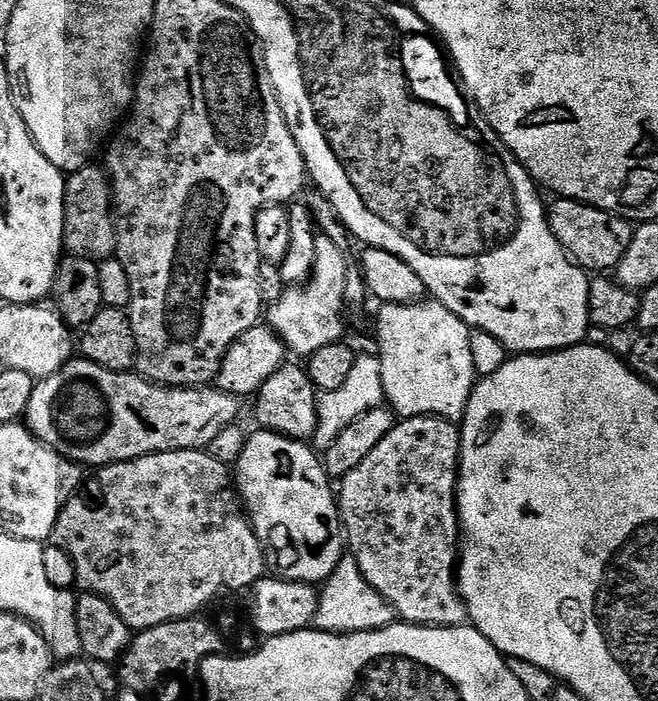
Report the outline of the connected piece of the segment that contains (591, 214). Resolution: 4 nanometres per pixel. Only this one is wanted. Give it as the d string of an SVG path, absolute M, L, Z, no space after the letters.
M556 198L553 201L547 205L550 230L581 268L592 274L604 274L622 262L622 254L630 250L633 221L577 200Z

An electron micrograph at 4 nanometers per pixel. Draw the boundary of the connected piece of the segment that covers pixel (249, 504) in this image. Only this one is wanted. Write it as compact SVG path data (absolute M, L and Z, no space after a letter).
M256 430L249 435L246 450L242 450L242 458L234 465L234 484L252 521L252 529L264 547L267 563L276 567L275 575L281 580L323 585L346 554L346 537L340 523L338 496L321 457L303 440L275 431Z

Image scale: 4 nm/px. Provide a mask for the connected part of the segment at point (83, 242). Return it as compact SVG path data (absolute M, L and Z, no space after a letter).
M89 162L85 168L71 173L64 180L64 211L62 213L62 239L65 249L74 256L91 256L99 262L116 254L116 222L112 203L112 186L107 171Z

